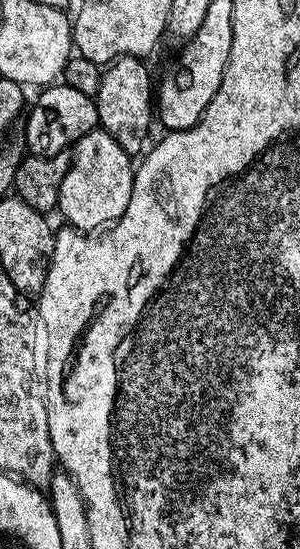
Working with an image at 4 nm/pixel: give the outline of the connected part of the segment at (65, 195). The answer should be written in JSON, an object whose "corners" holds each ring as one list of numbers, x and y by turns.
{"corners":[[91,129,71,146,66,179,62,179,62,187,58,191,58,213,68,220,65,222,71,228,79,229,85,235,95,234,124,214,126,203,130,203,133,180,134,161,130,154,122,151,122,147,118,147,104,129]]}

